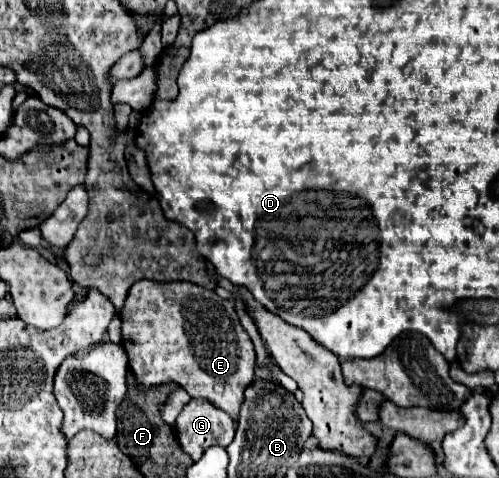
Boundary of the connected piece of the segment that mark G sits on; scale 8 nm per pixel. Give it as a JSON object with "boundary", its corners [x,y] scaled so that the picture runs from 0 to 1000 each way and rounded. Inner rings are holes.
{"boundary":[[[383,837],[351,879],[355,921],[371,950],[391,967],[415,933],[455,933],[471,908],[471,883],[447,858],[435,858],[419,837]]]}

